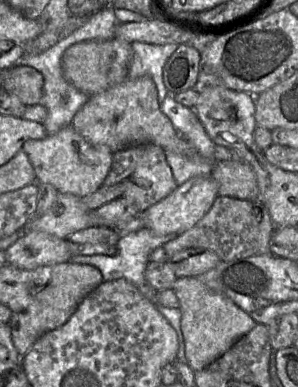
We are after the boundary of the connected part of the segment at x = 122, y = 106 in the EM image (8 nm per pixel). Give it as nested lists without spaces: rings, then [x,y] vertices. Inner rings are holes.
[[[149,76],[126,79],[99,94],[89,96],[70,125],[90,144],[107,146],[112,153],[129,146],[152,143],[160,146],[165,153],[173,152],[187,156],[194,154],[188,141],[162,112],[156,85]]]

